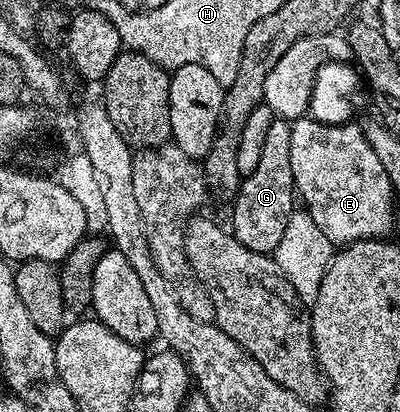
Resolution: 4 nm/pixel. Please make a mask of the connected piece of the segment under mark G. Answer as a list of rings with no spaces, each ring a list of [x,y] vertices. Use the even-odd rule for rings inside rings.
[[[277,116],[273,120],[269,133],[265,135],[261,160],[257,168],[240,181],[233,205],[229,229],[236,240],[258,254],[274,255],[277,244],[281,244],[281,236],[285,236],[285,228],[291,222],[291,214],[297,209],[291,163],[291,122],[288,119]]]

